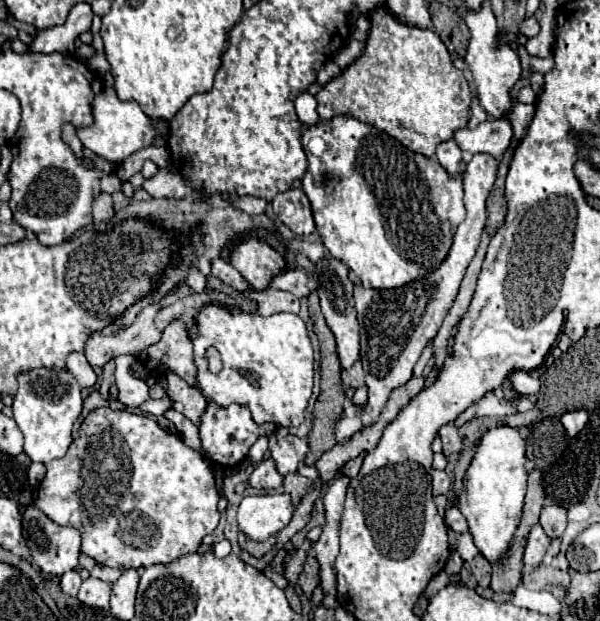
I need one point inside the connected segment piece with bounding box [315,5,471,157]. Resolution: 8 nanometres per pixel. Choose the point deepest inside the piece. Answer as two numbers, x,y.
404,83

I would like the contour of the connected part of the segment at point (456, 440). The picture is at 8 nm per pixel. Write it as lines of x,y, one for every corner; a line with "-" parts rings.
441,429
439,435
441,435
441,441
443,441
443,453
445,455
461,451
463,441
461,441
461,435
459,435
457,429

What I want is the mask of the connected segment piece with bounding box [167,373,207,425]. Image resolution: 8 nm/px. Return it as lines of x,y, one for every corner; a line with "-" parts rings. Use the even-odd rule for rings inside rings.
175,373
167,375
167,391
169,395
173,395
173,403
177,403
175,409
183,413
187,419
191,419
195,425
201,425
201,417
207,411
207,401
201,399
197,391

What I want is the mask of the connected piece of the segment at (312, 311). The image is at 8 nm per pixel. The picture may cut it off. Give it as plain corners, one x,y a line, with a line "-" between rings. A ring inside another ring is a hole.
315,289
309,293
309,315
315,323
315,333
317,333
317,339
321,343
321,395
319,395
315,409
313,409
313,429
311,429
309,439
307,439
309,453
305,457
307,465
315,465
317,459
335,445
333,429
335,429
335,423
339,421
339,415
343,411
345,389
343,389
343,383
341,383
341,363
339,363
339,355
337,355
337,343
335,343
335,337
333,337
329,325
325,323
325,317
323,317
321,307
319,307
319,293

